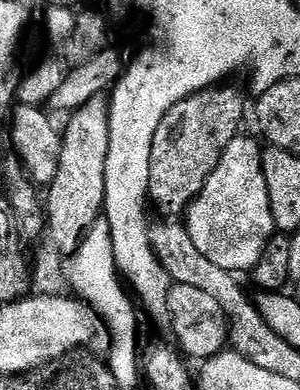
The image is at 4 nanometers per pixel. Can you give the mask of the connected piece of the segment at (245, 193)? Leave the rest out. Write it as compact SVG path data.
M237 136L222 152L218 168L186 212L186 229L194 248L218 264L218 268L241 272L255 271L268 241L277 233L274 216L270 212L270 196L266 192L266 176L262 172L262 146L252 138Z

